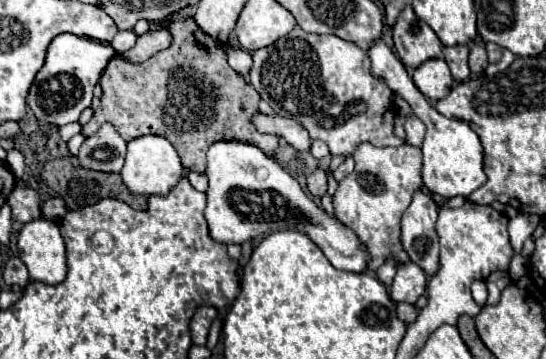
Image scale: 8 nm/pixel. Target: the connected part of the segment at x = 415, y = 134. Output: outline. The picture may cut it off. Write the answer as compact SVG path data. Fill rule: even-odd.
M408 115L404 121L404 129L406 129L406 143L420 147L426 133L426 125L422 123L422 119L416 115Z

